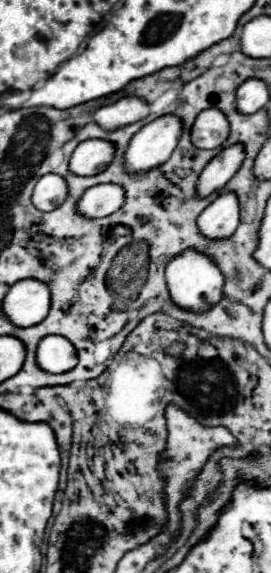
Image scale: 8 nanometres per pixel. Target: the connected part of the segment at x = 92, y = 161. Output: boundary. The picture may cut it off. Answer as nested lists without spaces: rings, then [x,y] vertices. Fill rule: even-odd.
[[[87,139],[71,155],[69,171],[75,175],[97,175],[109,167],[115,157],[115,145],[105,139]]]

